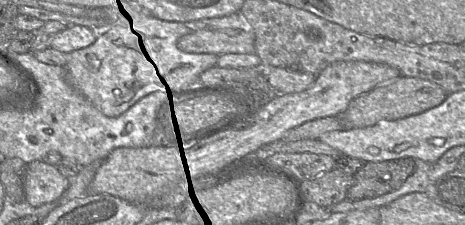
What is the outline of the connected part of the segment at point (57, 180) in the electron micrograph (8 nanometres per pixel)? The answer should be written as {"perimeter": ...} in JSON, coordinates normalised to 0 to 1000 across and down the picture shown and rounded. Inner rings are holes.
{"perimeter":[[[90,711],[58,733],[49,769],[52,893],[75,920],[123,893],[146,827],[148,796]]]}

